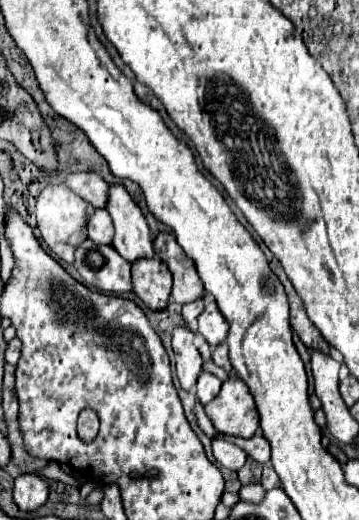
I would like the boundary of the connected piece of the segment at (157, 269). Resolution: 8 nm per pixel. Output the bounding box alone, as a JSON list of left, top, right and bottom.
[131,258,171,310]

